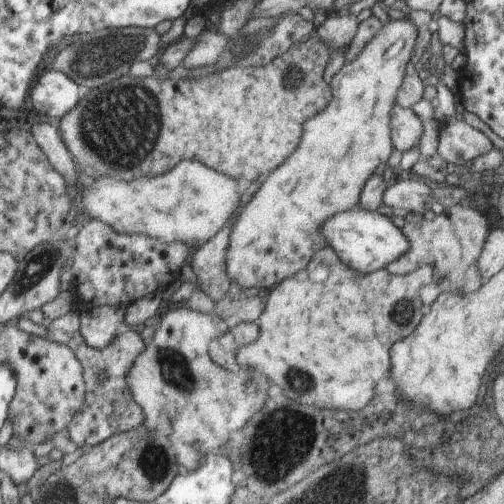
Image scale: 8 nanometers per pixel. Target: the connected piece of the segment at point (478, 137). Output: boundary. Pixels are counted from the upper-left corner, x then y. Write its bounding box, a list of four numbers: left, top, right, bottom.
[436,117,493,164]

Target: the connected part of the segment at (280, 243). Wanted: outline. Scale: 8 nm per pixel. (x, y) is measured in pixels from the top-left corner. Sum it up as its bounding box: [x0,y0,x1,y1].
[225,19,418,295]

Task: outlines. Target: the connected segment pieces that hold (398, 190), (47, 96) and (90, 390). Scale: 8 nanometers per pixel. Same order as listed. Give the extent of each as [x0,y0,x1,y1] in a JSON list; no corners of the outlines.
[[383,179,430,212],[28,70,79,121],[46,311,146,449]]

